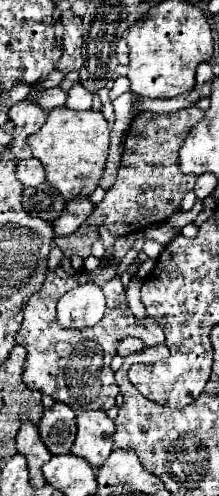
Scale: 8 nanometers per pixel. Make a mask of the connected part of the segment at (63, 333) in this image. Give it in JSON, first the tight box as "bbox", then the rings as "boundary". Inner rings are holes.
{"bbox":[17,267,165,409],"boundary":[[[61,267],[47,273],[43,287],[31,295],[25,307],[25,319],[17,333],[17,343],[27,349],[27,361],[23,371],[23,383],[29,389],[39,389],[53,399],[67,403],[71,409],[111,409],[115,405],[115,397],[119,393],[119,385],[111,371],[111,359],[117,353],[117,343],[123,337],[139,337],[147,345],[159,345],[165,341],[163,329],[153,321],[147,319],[139,323],[127,307],[125,301],[125,287],[121,285],[119,277],[115,277],[115,267],[97,269],[97,271],[83,271],[81,275],[67,275]],[[94,283],[99,285],[107,299],[107,313],[95,325],[87,329],[63,329],[57,325],[55,305],[65,291],[83,285]]]}

